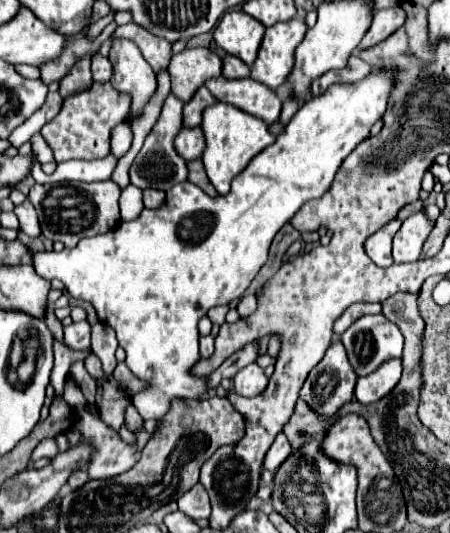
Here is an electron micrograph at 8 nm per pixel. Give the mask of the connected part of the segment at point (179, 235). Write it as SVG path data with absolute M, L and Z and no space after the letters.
M374 69L368 79L354 83L352 87L332 85L324 95L306 101L284 127L284 133L256 155L232 181L228 195L208 197L198 185L184 181L166 191L164 205L158 209L144 209L138 219L120 223L114 231L82 239L74 249L64 249L62 253L44 251L34 255L36 273L48 281L60 279L73 298L90 303L96 309L98 319L116 331L120 347L126 351L128 369L136 377L148 379L150 387L132 397L132 403L144 421L162 419L172 397L200 399L206 393L206 379L190 375L190 367L200 359L198 321L208 309L228 305L242 297L266 263L270 243L278 229L288 223L306 201L318 199L328 191L328 183L332 183L344 157L370 135L372 123L382 119L394 81L396 77L392 69Z

